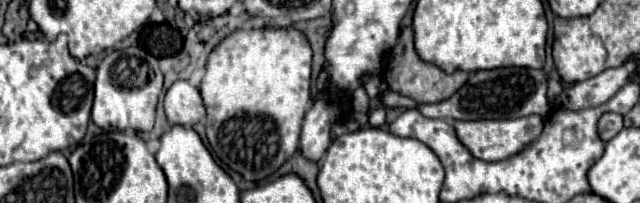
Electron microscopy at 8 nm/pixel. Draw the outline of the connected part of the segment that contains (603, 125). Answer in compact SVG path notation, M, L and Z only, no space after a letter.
M604 113L600 123L598 123L598 131L600 131L600 137L604 141L610 141L614 135L618 135L622 129L624 129L624 117L618 115L618 113Z

